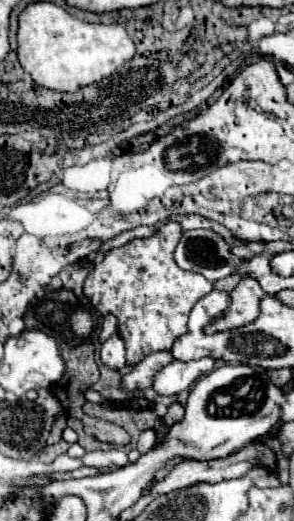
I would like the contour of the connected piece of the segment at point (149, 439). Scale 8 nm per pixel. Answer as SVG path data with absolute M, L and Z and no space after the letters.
M153 429L144 430L139 436L137 449L141 454L144 454L145 452L149 451L149 448L151 448L151 446L154 446L156 441L157 436L156 432Z

